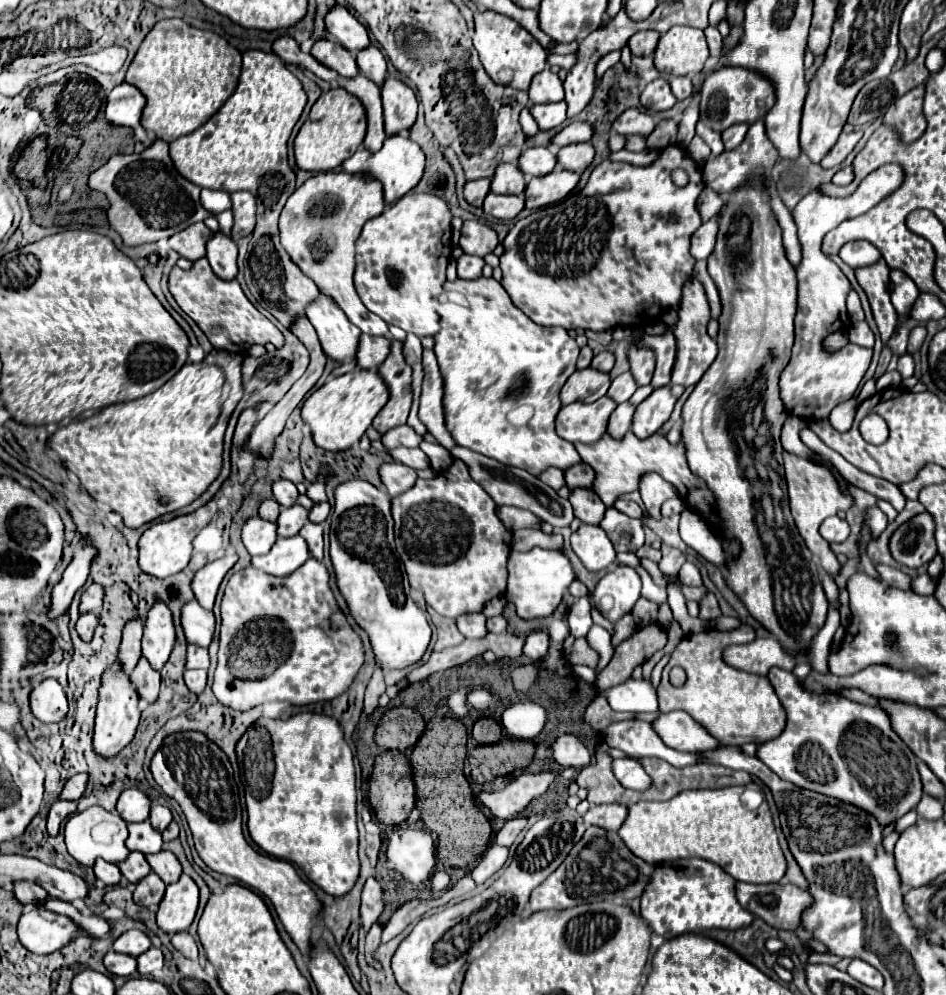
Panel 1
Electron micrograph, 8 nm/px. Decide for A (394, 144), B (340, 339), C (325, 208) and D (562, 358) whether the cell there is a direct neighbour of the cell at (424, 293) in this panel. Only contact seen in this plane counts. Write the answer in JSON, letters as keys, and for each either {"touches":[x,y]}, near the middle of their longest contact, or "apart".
{"A":{"touches":[401,197]},"B":"apart","C":{"touches":[354,272]},"D":{"touches":[440,321]}}

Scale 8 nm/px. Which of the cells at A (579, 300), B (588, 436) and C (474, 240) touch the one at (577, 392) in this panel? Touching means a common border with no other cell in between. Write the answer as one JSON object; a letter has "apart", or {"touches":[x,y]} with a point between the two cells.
{"A":"apart","B":{"touches":[584,402]},"C":"apart"}

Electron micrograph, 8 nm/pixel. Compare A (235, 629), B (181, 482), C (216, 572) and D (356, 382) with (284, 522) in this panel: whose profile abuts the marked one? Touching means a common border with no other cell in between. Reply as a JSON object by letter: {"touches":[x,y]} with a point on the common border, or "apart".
{"A":"apart","B":"apart","C":"apart","D":"apart"}

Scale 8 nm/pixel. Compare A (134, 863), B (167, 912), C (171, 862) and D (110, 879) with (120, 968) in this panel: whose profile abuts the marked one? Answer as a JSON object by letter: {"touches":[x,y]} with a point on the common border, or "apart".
{"A":"apart","B":"apart","C":"apart","D":"apart"}

